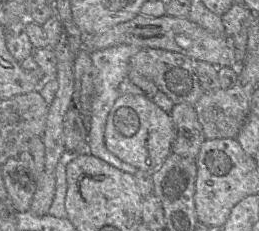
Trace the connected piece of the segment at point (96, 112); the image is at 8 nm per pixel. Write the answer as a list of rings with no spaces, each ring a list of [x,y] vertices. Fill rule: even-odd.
[[[117,45],[90,54],[91,60],[96,67],[96,77],[94,78],[95,89],[91,103],[91,123],[87,134],[87,152],[132,175],[136,173],[137,168],[122,161],[108,150],[105,144],[105,127],[107,117],[115,101],[122,95],[120,92],[120,84],[129,73],[130,60],[139,52],[141,48],[144,47]]]

